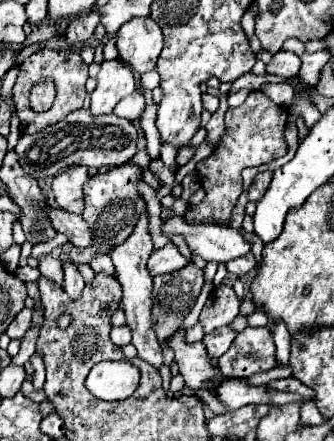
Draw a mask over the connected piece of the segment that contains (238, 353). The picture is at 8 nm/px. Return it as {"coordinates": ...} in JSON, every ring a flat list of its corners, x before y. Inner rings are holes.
{"coordinates":[[246,328,218,360,218,368,228,378,248,378,278,366,270,328]]}

